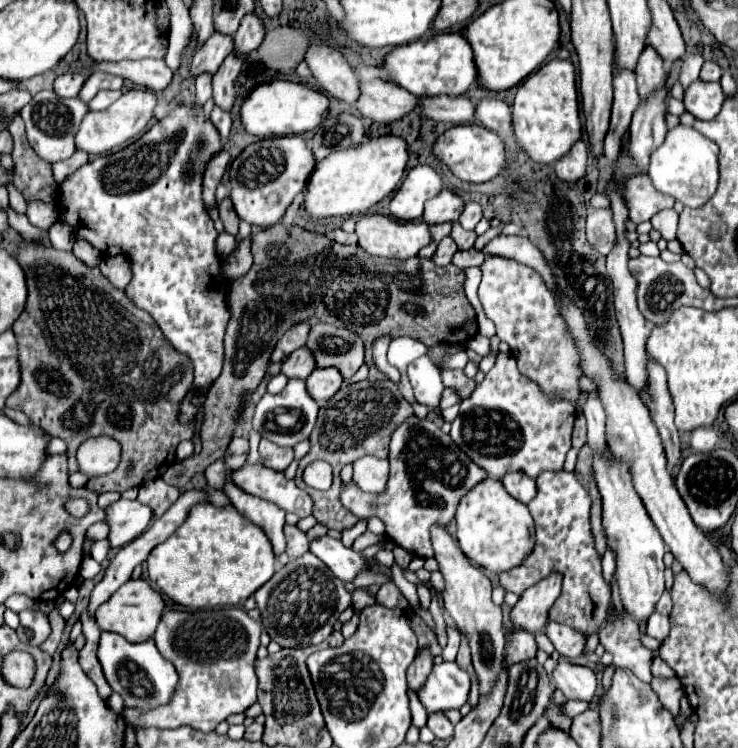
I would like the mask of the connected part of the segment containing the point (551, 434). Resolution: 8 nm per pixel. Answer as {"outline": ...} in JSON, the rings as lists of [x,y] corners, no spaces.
{"outline":[[[498,354],[494,368],[474,394],[460,402],[460,414],[452,422],[450,438],[492,478],[502,478],[506,472],[526,472],[536,478],[546,470],[562,470],[574,422],[576,410],[566,400],[546,400],[538,386],[518,372],[510,354]]]}

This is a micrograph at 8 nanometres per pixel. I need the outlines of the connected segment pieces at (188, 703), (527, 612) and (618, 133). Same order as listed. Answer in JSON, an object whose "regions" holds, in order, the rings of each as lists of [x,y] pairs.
{"regions":[[[[220,608],[206,612],[178,612],[166,610],[156,628],[154,640],[160,654],[170,660],[178,674],[178,692],[166,708],[154,712],[124,712],[130,724],[154,726],[154,728],[178,728],[192,726],[200,732],[214,732],[214,728],[230,714],[246,712],[256,702],[256,672],[254,660],[260,646],[262,626],[254,622],[240,608]]],[[[550,572],[538,584],[530,586],[512,610],[512,626],[526,632],[538,632],[548,622],[548,610],[562,590],[562,574]]],[[[614,68],[614,104],[612,104],[612,120],[610,130],[604,140],[604,156],[610,162],[618,160],[620,144],[624,132],[630,128],[630,120],[634,114],[634,108],[640,104],[640,96],[636,92],[636,76],[628,68]]]]}

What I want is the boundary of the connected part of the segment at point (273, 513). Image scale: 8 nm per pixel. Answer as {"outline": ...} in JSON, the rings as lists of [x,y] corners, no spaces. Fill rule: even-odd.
{"outline":[[[226,468],[224,494],[230,498],[230,502],[236,506],[236,510],[242,516],[256,522],[268,534],[276,556],[280,556],[286,550],[286,540],[284,540],[284,532],[282,532],[286,512],[268,500],[262,500],[258,496],[252,496],[252,494],[246,494],[244,490],[240,490],[232,482],[232,470],[230,468]]]}

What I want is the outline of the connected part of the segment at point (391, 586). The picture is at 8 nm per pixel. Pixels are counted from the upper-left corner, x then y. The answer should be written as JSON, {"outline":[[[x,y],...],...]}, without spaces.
{"outline":[[[389,582],[380,587],[376,596],[376,603],[390,609],[404,609],[407,606],[408,601],[405,596],[403,597],[403,594],[395,584],[393,582]]]}

